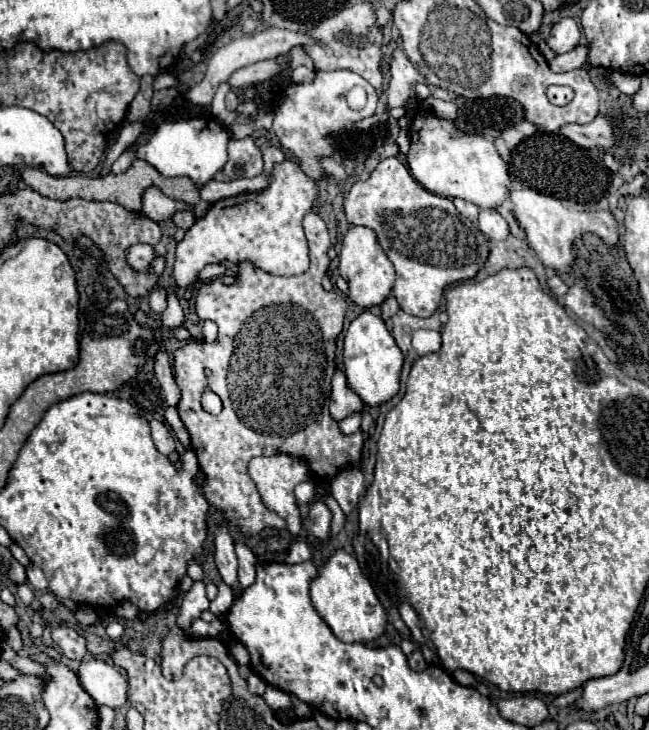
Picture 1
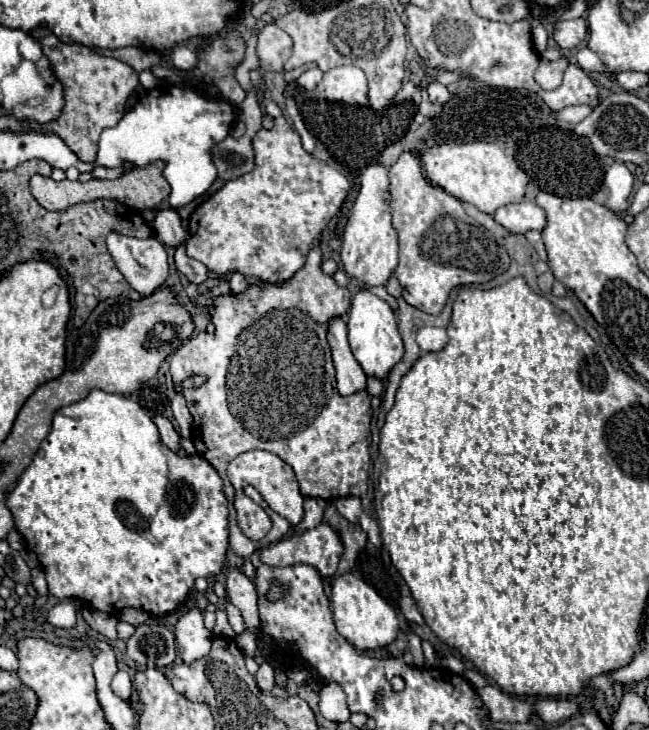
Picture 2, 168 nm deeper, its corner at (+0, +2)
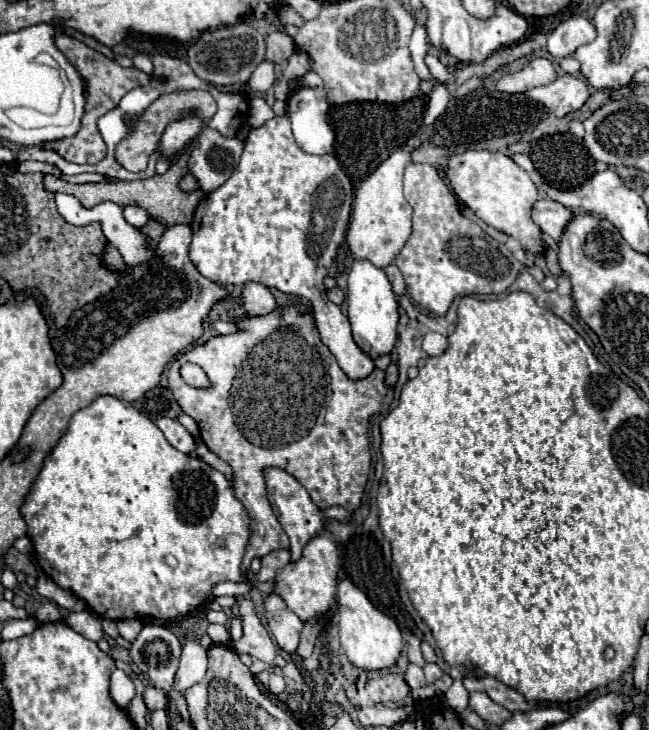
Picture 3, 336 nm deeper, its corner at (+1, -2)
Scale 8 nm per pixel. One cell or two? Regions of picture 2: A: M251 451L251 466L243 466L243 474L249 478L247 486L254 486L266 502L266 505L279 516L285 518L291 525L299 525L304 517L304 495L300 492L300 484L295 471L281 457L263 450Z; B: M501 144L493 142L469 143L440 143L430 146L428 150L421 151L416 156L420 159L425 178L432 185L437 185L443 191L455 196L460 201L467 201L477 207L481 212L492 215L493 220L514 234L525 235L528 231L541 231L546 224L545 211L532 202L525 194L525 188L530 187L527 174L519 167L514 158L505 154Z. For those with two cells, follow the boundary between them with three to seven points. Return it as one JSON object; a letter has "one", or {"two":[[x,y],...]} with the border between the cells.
{"A":"one","B":{"two":[[527,197],[520,201],[501,205],[491,214]]}}

